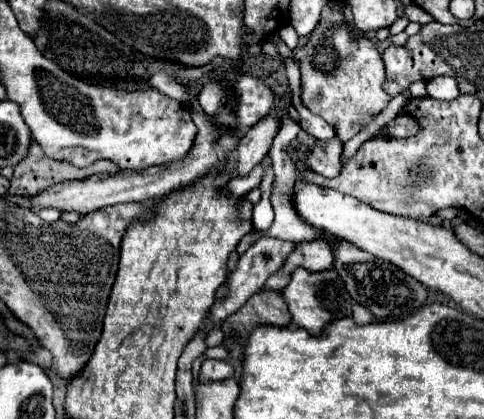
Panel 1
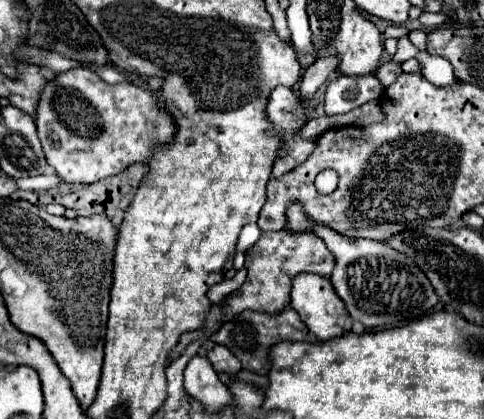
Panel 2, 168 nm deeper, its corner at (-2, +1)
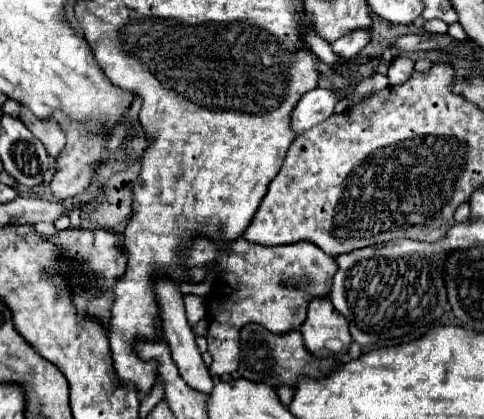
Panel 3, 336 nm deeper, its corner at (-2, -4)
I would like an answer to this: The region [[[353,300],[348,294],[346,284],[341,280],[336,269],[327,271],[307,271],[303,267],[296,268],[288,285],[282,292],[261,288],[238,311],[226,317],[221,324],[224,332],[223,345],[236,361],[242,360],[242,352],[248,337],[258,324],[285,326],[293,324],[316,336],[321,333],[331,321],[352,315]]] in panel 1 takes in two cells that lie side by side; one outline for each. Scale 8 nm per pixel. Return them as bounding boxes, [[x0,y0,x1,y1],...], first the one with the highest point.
[[281,267,354,336],[220,288,291,360]]

